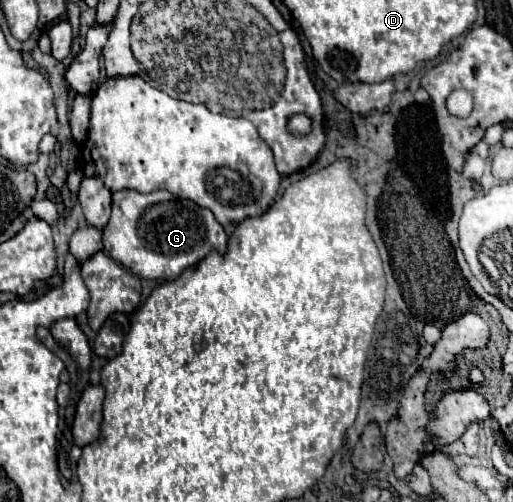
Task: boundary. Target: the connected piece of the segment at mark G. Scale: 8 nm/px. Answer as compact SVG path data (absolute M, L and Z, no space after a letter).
M119 190L113 194L113 214L107 228L103 230L103 250L113 260L121 262L141 278L173 280L185 268L195 266L211 250L219 250L223 254L225 248L227 248L227 234L223 232L223 226L215 220L211 210L199 208L191 200L181 200L167 190L155 190L149 194L141 194L135 190Z

